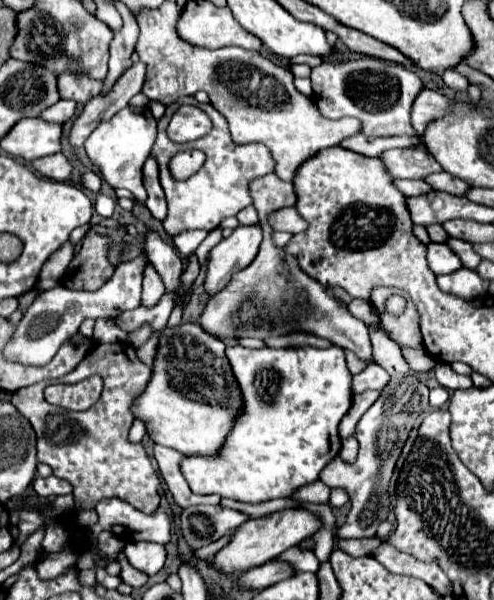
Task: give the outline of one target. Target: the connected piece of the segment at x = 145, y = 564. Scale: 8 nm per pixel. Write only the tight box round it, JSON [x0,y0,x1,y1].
[124,542,166,576]

